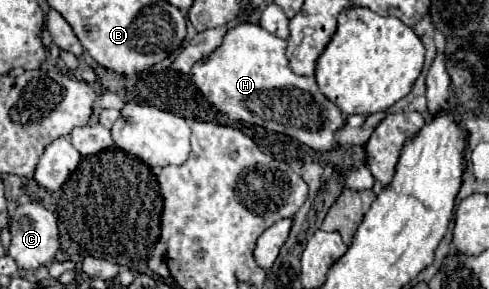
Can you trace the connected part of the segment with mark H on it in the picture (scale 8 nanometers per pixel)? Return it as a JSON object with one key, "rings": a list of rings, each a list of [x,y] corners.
{"rings":[[[251,22],[239,24],[237,28],[233,28],[225,34],[221,48],[217,48],[217,52],[213,52],[213,56],[209,56],[203,62],[197,62],[193,66],[193,72],[191,72],[193,82],[203,92],[203,96],[207,96],[209,102],[215,104],[215,108],[221,114],[225,114],[233,120],[259,124],[267,130],[287,134],[287,136],[299,140],[301,144],[309,146],[313,152],[339,150],[341,144],[337,140],[337,132],[347,124],[343,112],[329,98],[325,98],[321,94],[321,90],[315,82],[315,76],[297,76],[291,70],[285,50],[287,50],[287,42],[269,34],[259,24],[251,24]]]}

